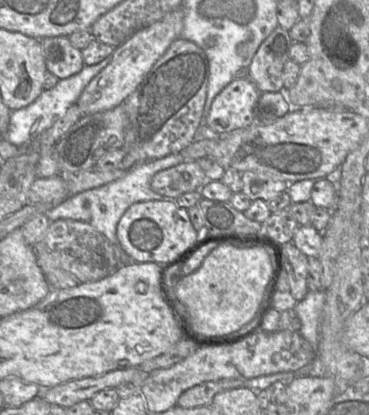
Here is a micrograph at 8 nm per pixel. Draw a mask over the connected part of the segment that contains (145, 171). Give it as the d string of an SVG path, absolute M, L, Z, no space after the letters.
M179 153L170 154L160 159L136 164L131 169L129 169L126 175L122 178L101 187L89 189L76 194L66 199L51 211L47 212L46 216L50 222L59 219L71 219L90 224L98 232L100 232L104 238L109 241L110 244L114 246L114 255L118 261L118 267L122 264L129 263L132 260L122 250L117 239L116 230L118 222L120 221L125 211L134 203L145 201L175 202L175 199L155 193L151 189L151 180L156 173L178 165L177 154Z

